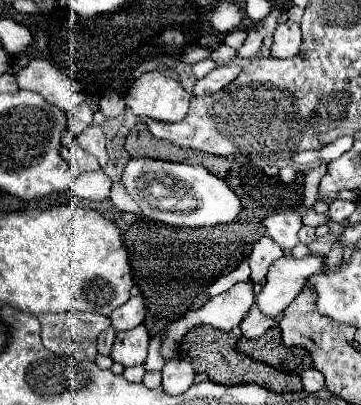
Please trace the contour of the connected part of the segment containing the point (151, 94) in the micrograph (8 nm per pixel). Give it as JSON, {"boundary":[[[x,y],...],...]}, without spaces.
{"boundary":[[[149,71],[131,85],[125,101],[137,117],[175,123],[187,115],[191,95],[173,77],[161,71]]]}

